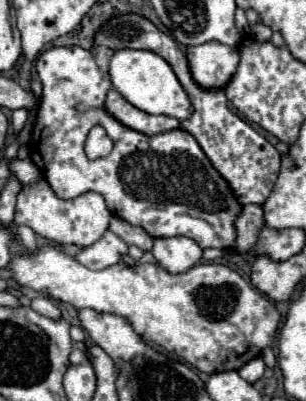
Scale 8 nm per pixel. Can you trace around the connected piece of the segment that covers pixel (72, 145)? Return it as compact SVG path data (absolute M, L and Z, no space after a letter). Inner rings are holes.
M53 47L43 51L37 57L37 73L43 83L43 97L39 103L37 119L27 143L31 161L41 169L47 183L61 199L75 199L83 193L95 191L101 193L107 209L131 225L143 227L151 237L189 237L197 241L199 247L217 247L231 249L235 241L233 219L241 211L241 205L235 201L225 179L213 169L203 149L195 137L183 129L165 131L159 135L139 133L123 123L119 123L107 109L105 97L111 89L109 75L101 73L95 65L91 51L81 47ZM93 125L103 125L107 137L113 141L113 151L101 161L89 161L85 157L85 139Z

